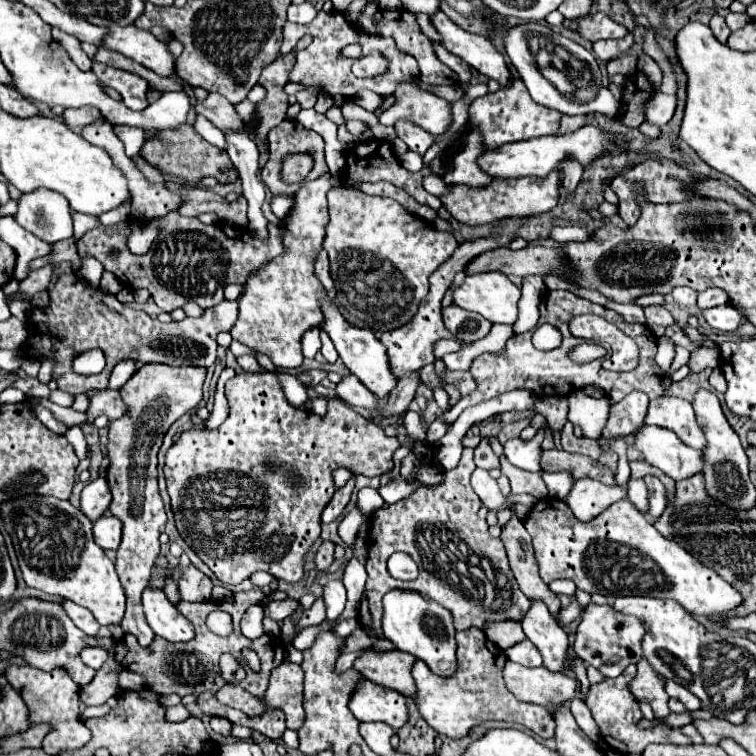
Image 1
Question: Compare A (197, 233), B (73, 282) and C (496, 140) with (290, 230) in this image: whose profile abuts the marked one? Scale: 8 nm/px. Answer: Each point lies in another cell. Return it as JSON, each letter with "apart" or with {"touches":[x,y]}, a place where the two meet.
{"A":{"touches":[271,260]},"B":{"touches":[237,315]},"C":"apart"}

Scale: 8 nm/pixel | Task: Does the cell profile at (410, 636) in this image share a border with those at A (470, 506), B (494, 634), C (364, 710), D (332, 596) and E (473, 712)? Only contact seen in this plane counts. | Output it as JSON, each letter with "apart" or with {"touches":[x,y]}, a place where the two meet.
{"A":{"touches":[424,596]},"B":"apart","C":"apart","D":"apart","E":{"touches":[439,674]}}

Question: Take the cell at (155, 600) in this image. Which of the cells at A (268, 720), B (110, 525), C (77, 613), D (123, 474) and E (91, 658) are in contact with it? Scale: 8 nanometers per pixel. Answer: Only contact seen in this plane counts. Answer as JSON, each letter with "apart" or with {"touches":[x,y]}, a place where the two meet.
{"A":{"touches":[180,641]},"B":"apart","C":"apart","D":{"touches":[144,613]},"E":"apart"}

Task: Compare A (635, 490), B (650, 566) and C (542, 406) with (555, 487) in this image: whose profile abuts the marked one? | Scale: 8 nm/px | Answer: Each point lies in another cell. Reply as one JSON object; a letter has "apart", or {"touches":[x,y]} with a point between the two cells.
{"A":"apart","B":{"touches":[556,498]},"C":"apart"}

